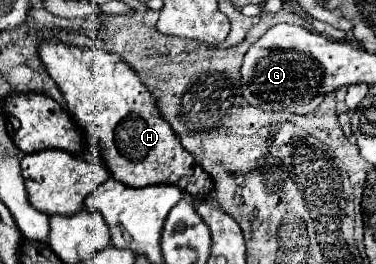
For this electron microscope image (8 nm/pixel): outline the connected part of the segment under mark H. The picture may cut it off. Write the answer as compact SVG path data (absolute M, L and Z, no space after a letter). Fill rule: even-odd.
M51 39L39 45L39 57L61 89L75 123L83 129L85 150L101 155L117 181L129 187L167 183L181 187L193 197L209 195L213 189L209 175L183 148L169 123L159 115L155 97L143 85L133 67L121 61L119 55L103 49L79 49L59 39Z

